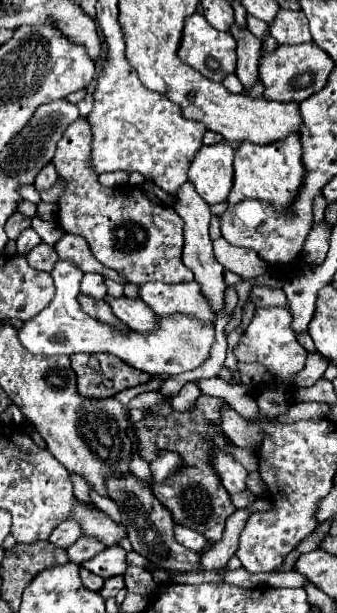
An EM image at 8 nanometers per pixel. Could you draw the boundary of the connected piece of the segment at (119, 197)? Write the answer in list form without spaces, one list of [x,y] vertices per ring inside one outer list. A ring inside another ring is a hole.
[[[83,117],[73,121],[53,157],[57,175],[65,177],[67,187],[59,203],[59,223],[67,233],[85,237],[91,253],[105,267],[125,275],[129,283],[143,285],[149,281],[185,283],[193,281],[193,273],[183,265],[183,219],[173,207],[151,203],[141,187],[101,187],[97,173],[89,169],[89,125]]]

